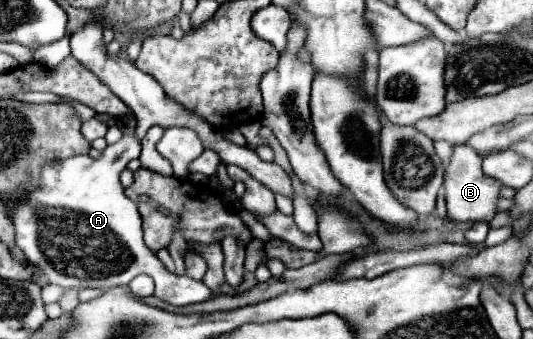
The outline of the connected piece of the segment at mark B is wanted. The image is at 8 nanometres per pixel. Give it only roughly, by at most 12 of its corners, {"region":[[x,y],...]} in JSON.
{"region":[[454,146],[444,176],[448,216],[490,222],[502,184]]}

